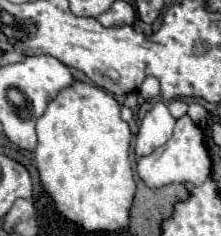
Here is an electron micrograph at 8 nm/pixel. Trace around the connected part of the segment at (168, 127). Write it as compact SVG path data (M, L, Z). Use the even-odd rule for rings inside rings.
M156 102L152 106L152 110L146 112L138 136L136 136L136 154L138 156L146 156L150 152L154 152L156 148L164 146L168 142L168 138L172 136L174 130L174 118L168 112L168 106L164 102Z

